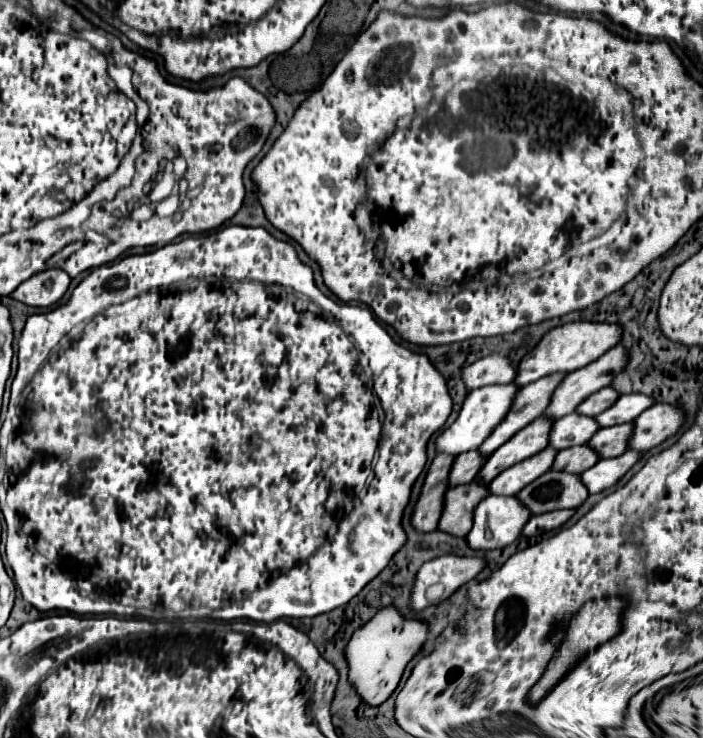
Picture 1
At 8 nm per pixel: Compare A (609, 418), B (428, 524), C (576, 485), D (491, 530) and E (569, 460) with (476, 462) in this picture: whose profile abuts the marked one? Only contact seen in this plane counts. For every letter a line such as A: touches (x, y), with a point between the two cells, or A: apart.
A: apart
B: touches (450, 471)
C: apart
D: apart
E: apart

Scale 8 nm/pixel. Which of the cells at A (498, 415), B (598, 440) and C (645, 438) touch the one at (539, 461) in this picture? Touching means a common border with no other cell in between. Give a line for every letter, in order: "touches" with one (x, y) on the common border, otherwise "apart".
A: apart
B: apart
C: apart

